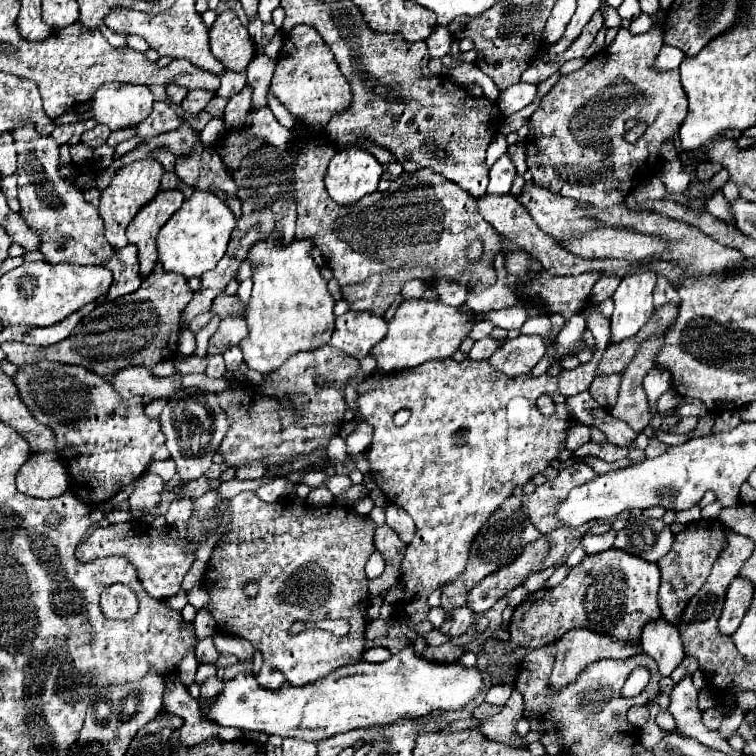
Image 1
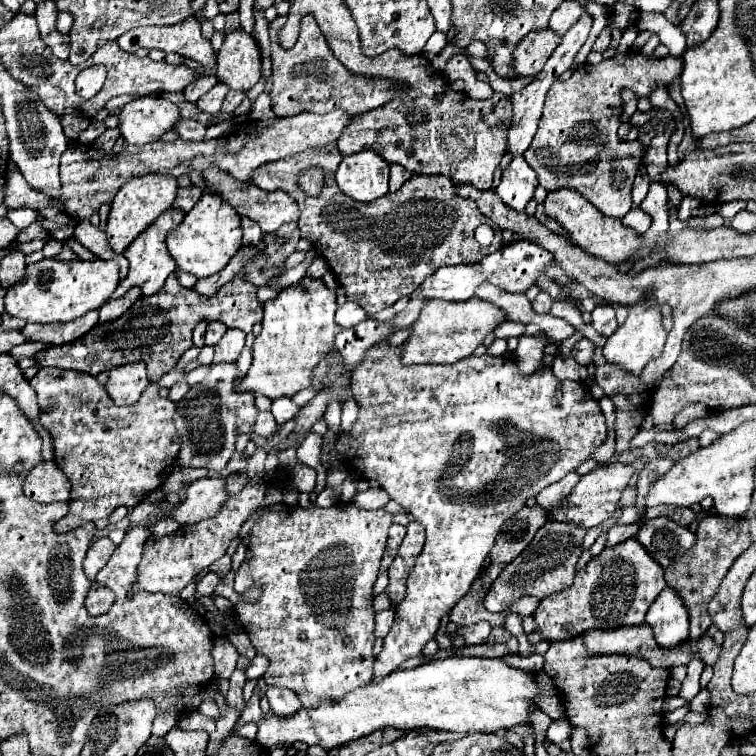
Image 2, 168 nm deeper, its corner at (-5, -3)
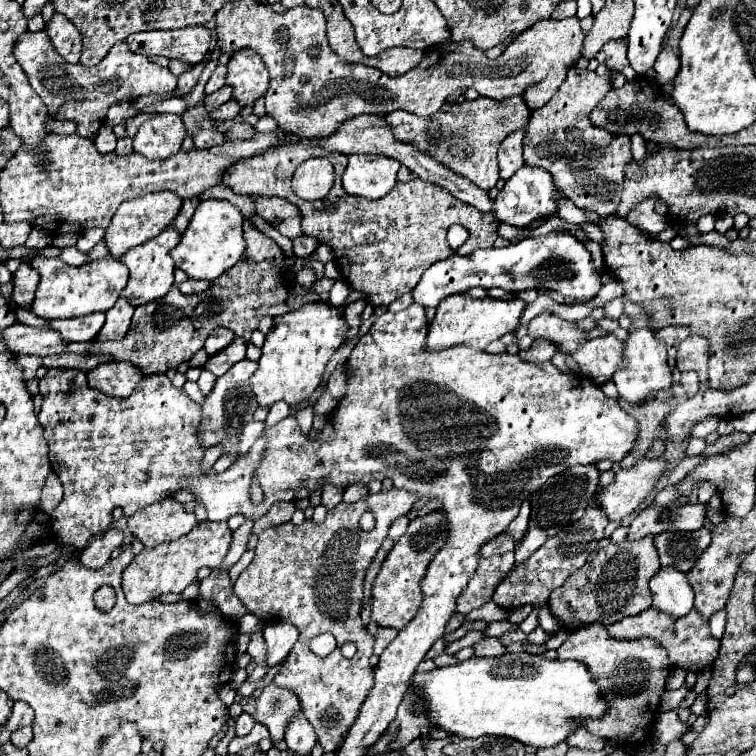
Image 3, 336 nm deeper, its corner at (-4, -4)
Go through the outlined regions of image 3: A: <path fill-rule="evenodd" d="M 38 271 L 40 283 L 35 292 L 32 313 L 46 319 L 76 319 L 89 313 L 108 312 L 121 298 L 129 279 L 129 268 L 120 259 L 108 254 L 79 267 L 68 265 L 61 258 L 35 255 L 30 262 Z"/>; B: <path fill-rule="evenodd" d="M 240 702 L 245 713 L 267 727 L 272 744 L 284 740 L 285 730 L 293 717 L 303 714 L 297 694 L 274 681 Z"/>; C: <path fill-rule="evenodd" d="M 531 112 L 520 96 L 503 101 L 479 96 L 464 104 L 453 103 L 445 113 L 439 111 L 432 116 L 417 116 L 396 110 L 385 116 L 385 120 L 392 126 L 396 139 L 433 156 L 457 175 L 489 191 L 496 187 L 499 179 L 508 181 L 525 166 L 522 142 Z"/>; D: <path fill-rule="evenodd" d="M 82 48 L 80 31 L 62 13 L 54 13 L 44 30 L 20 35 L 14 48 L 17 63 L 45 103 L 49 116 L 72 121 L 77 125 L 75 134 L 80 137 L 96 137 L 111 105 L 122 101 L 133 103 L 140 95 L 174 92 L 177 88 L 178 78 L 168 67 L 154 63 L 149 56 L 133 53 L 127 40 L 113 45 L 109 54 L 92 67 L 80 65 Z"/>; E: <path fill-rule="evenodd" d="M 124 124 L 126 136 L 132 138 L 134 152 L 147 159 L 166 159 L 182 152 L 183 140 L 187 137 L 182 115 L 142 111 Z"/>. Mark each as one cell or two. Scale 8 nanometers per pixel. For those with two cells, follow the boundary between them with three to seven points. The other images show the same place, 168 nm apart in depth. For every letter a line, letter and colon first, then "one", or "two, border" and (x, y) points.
A: one
B: one
C: two, border (524, 128), (511, 132), (498, 147), (497, 166), (500, 178)
D: two, border (44, 29), (54, 50), (69, 62), (79, 64)
E: two, border (155, 114), (140, 125), (134, 138)

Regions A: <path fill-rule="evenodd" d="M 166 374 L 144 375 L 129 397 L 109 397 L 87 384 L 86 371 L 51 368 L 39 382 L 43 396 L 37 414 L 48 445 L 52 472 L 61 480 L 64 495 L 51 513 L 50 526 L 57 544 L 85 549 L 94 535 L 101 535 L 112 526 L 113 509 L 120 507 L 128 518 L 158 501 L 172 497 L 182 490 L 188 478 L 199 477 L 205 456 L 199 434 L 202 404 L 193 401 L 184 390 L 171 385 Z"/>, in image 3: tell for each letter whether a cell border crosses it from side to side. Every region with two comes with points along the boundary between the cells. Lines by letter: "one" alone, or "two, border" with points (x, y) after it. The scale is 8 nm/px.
A: one

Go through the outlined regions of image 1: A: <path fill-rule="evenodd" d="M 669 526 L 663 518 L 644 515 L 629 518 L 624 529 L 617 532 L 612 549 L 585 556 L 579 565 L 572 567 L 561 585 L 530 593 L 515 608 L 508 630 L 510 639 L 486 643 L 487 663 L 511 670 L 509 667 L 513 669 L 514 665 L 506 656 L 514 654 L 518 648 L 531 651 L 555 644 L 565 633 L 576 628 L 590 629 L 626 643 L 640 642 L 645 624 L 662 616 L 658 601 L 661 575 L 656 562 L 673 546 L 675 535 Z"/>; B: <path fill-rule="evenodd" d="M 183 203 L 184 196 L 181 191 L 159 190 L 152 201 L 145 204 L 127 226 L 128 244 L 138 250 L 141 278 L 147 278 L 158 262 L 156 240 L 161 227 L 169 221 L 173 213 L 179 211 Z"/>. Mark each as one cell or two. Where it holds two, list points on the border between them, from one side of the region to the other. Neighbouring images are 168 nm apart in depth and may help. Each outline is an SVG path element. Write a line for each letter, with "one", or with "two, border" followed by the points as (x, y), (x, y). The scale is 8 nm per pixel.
A: two, border (613, 548), (622, 548), (633, 555), (655, 563)
B: one

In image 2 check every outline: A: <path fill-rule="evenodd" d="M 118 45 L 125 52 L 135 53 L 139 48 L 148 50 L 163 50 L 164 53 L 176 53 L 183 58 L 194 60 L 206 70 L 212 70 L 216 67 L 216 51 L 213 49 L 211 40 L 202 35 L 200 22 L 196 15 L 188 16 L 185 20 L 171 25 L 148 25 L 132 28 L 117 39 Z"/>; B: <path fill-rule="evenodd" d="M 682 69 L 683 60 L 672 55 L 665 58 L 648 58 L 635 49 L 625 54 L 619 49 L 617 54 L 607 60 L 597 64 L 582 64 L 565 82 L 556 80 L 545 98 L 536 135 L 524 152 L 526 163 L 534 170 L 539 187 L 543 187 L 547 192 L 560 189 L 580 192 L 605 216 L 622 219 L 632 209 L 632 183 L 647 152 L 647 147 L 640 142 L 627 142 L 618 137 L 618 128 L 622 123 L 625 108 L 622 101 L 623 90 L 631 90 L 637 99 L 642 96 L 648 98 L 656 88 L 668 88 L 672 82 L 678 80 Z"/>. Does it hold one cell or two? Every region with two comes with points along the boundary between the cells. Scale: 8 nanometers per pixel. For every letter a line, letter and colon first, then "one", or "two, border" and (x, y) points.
A: one
B: one

